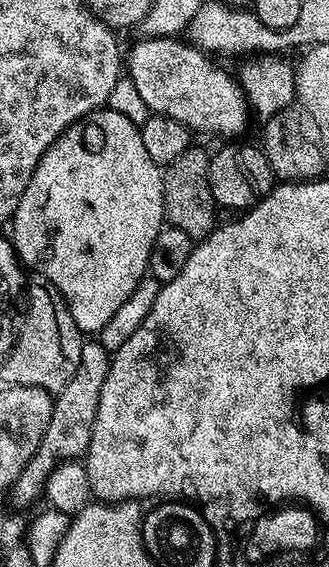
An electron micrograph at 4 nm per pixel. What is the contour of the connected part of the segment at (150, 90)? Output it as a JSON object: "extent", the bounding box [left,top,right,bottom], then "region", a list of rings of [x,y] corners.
{"extent":[126,37,250,139],"region":[[[149,37],[140,39],[132,49],[132,54],[126,57],[126,73],[132,78],[134,87],[138,87],[138,95],[146,103],[153,114],[163,115],[170,119],[178,119],[189,130],[200,133],[217,133],[220,139],[232,139],[235,133],[240,133],[248,125],[250,106],[248,98],[240,89],[239,80],[232,77],[224,69],[215,65],[209,54],[201,51],[195,44],[183,45],[180,39],[169,37]]]}

